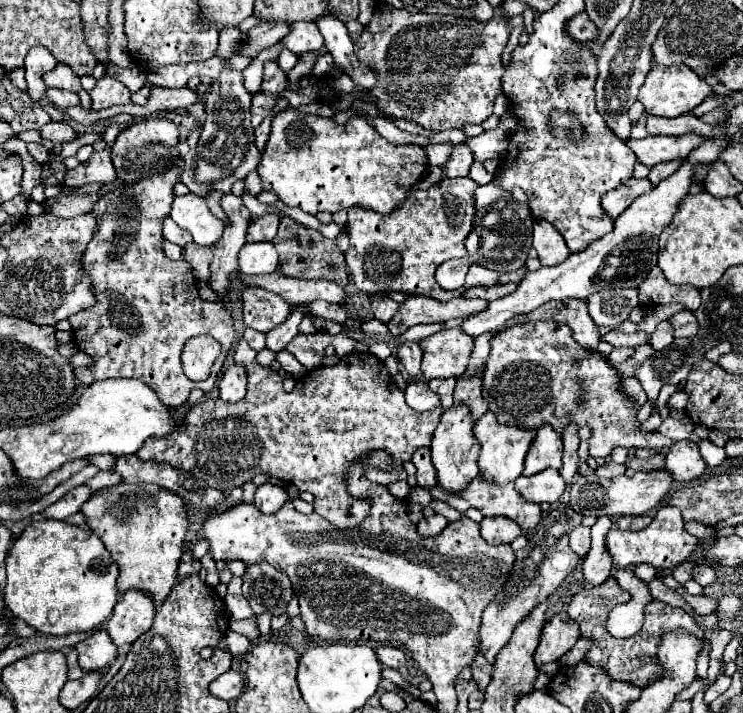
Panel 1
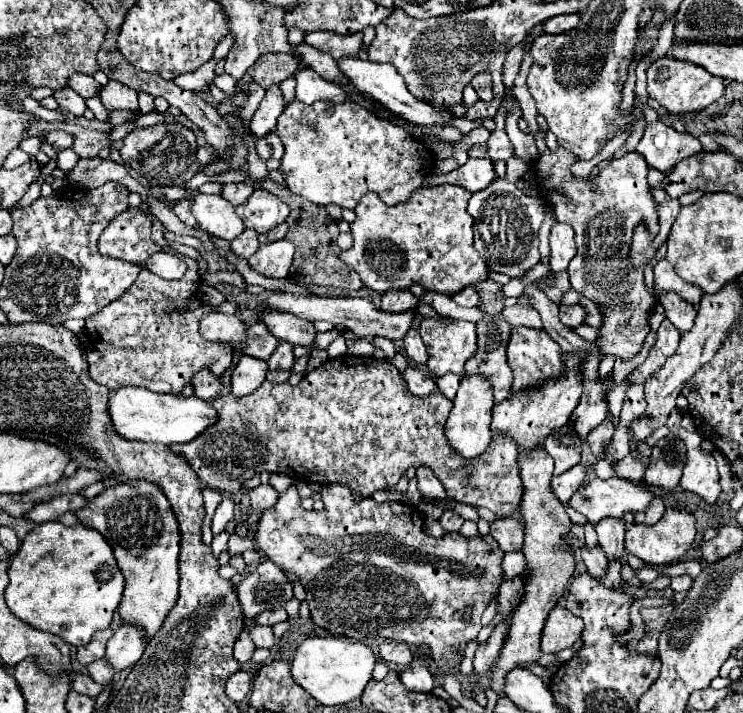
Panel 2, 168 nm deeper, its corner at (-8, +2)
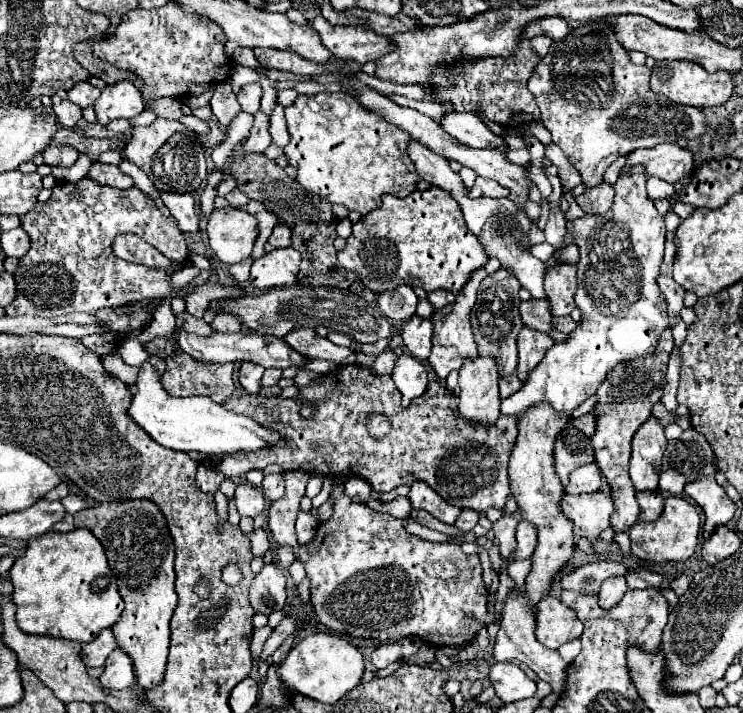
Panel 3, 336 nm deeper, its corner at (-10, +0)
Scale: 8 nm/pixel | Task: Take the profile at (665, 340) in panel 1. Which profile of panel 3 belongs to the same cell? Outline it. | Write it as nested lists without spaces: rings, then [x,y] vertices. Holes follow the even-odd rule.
[[[617,365],[611,369],[607,379],[597,391],[599,403],[595,405],[597,431],[591,437],[595,449],[595,461],[601,473],[607,477],[611,489],[615,489],[615,513],[611,515],[611,527],[615,533],[627,531],[637,523],[639,507],[635,501],[635,487],[629,477],[629,457],[631,457],[631,437],[635,429],[651,415],[653,405],[661,399],[663,387],[657,387],[663,381],[663,375],[645,375],[645,371],[627,371],[627,365]]]

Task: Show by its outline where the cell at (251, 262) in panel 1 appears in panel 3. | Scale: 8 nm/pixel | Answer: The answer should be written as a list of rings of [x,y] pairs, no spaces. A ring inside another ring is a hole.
[[[293,247],[275,249],[273,253],[265,253],[263,257],[255,259],[249,283],[259,289],[293,285],[299,273],[299,263],[301,253],[295,251]]]

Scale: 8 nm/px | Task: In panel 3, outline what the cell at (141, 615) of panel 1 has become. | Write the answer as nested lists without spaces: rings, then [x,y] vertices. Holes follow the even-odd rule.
[[[117,647],[115,653],[111,653],[107,657],[99,681],[101,681],[103,687],[119,689],[119,691],[133,685],[133,681],[135,681],[135,667],[133,667],[131,657],[121,647]]]

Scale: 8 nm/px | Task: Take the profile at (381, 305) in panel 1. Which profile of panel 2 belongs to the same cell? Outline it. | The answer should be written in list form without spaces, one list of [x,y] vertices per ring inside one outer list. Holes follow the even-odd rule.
[[[389,289],[387,293],[381,295],[381,311],[387,313],[405,313],[415,309],[419,303],[419,299],[409,291],[401,291],[401,289]]]

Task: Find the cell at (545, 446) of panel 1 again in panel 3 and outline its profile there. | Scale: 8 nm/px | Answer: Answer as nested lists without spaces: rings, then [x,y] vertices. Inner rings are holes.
[[[573,419],[567,421],[565,429],[557,435],[555,441],[555,471],[563,485],[569,481],[569,473],[581,465],[589,465],[595,461],[591,439],[585,437],[575,425]]]

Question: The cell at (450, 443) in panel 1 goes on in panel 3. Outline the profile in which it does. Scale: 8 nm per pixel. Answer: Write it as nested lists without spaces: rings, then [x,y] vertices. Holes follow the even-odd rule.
[[[491,357],[467,359],[459,371],[459,415],[483,427],[495,425],[499,419],[499,389],[497,365]]]

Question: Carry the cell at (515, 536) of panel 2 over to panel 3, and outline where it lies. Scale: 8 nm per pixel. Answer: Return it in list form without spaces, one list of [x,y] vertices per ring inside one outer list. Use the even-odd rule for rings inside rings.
[[[521,521],[517,525],[517,533],[515,533],[515,539],[517,539],[517,547],[511,555],[511,563],[513,561],[521,561],[521,559],[529,559],[535,545],[537,545],[537,531],[533,529],[533,525],[529,521]]]

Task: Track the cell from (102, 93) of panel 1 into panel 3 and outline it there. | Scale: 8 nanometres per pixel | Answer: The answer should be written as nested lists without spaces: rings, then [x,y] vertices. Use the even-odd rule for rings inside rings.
[[[119,81],[113,85],[105,85],[99,99],[95,101],[95,113],[99,123],[107,125],[111,119],[123,117],[131,119],[145,109],[141,91],[135,89],[131,81]]]

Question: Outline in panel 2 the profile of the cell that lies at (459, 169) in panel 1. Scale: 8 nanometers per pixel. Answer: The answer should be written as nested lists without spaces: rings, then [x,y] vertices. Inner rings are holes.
[[[471,157],[459,169],[451,171],[447,175],[437,175],[435,181],[428,179],[427,182],[430,185],[443,185],[444,183],[459,185],[459,187],[465,187],[467,191],[475,193],[475,191],[489,187],[489,183],[493,183],[493,179],[497,179],[497,173],[493,171],[493,163],[489,159],[473,159]]]

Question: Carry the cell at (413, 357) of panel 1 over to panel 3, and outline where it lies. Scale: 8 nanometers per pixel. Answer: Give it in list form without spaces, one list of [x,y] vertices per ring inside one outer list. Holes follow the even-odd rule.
[[[415,315],[405,323],[401,337],[413,357],[427,359],[431,351],[431,333],[433,333],[431,319],[421,319]]]

